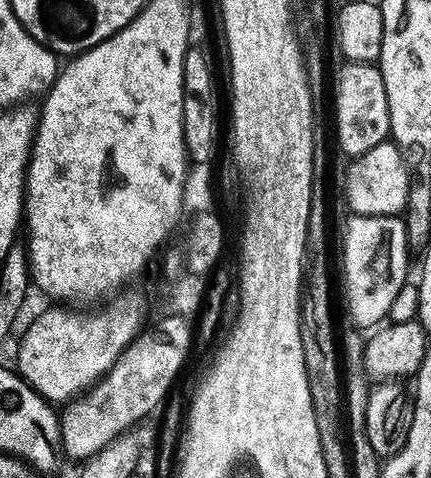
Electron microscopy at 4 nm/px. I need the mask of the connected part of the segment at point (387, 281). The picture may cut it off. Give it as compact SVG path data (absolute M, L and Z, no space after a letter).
M349 215L344 224L344 257L340 260L340 288L344 291L344 308L352 319L351 327L356 330L372 328L375 324L387 321L398 294L409 283L408 252L410 245L405 223L387 216Z

